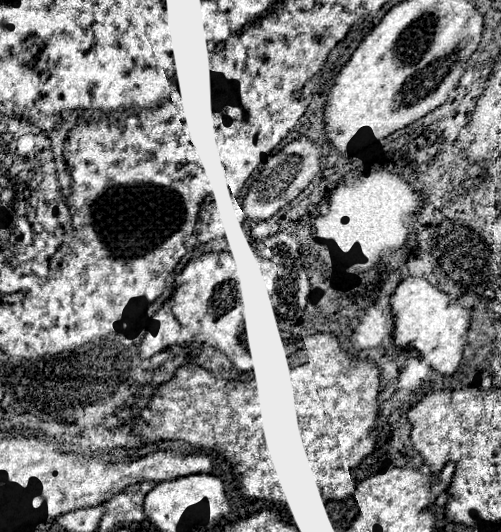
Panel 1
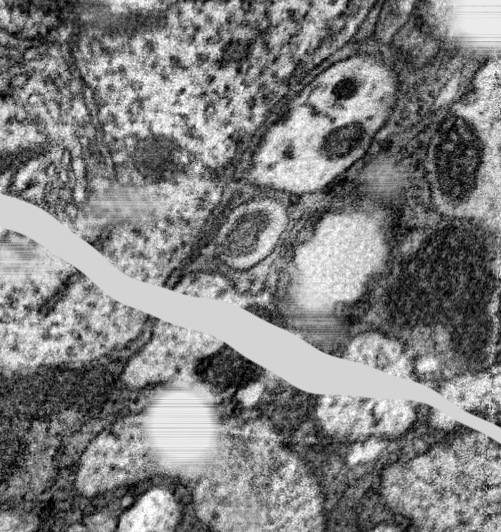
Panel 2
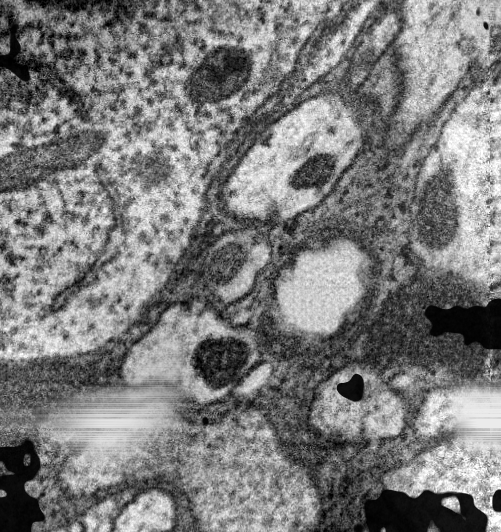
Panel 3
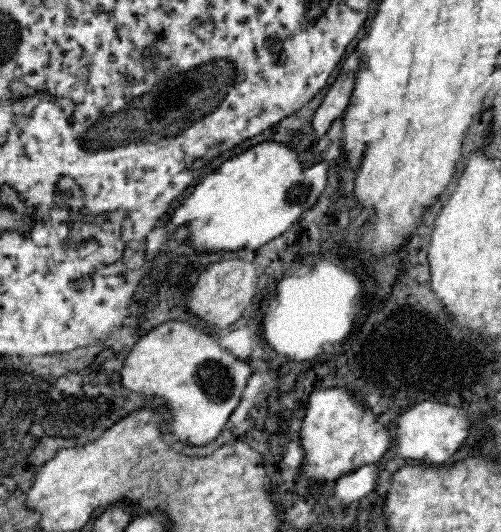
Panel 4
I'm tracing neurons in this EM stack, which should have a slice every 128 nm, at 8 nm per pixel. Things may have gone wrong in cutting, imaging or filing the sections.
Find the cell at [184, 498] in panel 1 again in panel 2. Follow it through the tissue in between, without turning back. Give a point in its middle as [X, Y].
[156, 516]

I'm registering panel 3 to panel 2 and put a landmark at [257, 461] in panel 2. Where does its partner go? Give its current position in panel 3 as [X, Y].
[267, 440]

